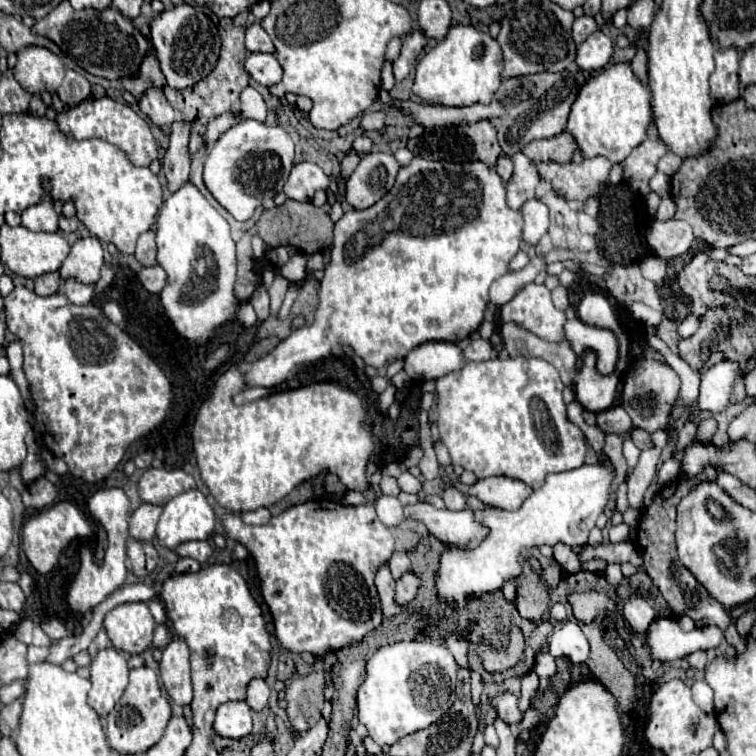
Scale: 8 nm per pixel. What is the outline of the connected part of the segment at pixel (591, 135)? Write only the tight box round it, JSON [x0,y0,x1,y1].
[567,62,653,162]

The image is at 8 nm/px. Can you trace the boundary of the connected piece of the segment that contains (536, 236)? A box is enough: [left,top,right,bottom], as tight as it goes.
[521,198,549,244]

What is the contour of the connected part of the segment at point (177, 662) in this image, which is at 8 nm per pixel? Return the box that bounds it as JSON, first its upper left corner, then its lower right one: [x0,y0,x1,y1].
[161,636,193,706]

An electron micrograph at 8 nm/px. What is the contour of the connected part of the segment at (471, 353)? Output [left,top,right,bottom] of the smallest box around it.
[463,338,493,360]

